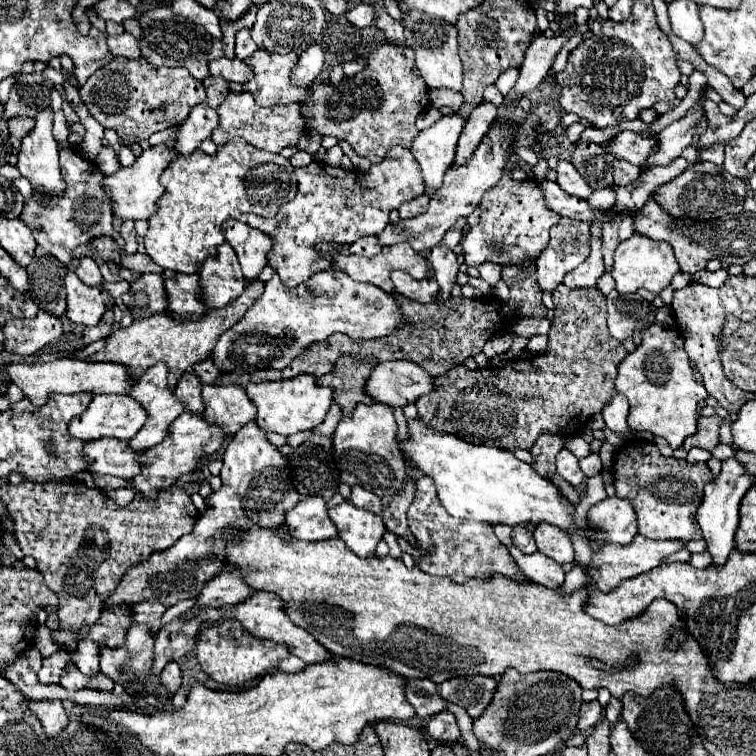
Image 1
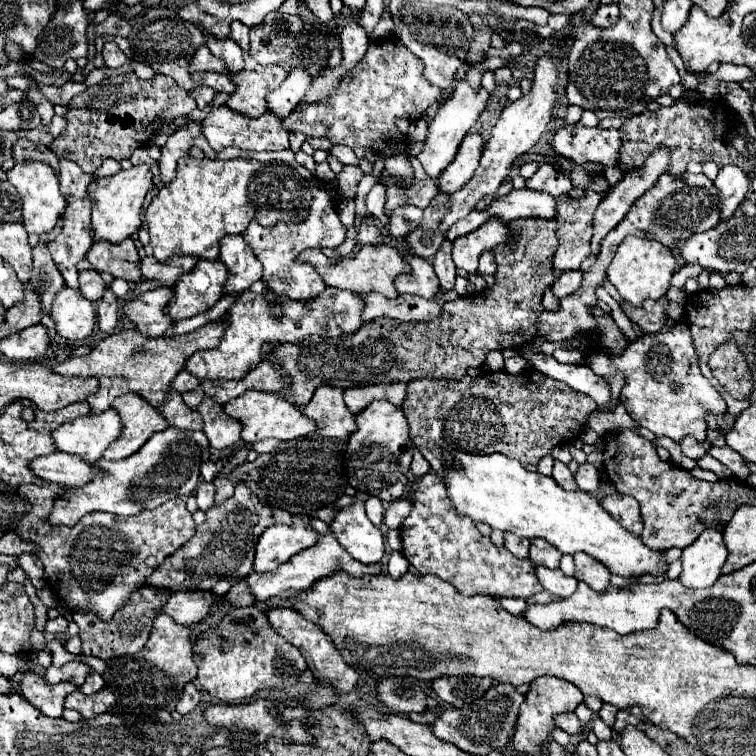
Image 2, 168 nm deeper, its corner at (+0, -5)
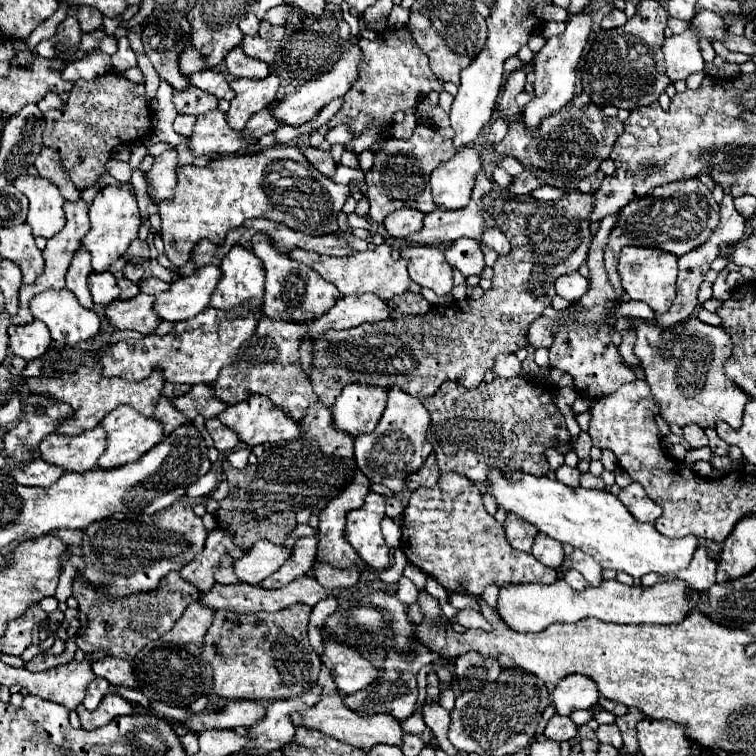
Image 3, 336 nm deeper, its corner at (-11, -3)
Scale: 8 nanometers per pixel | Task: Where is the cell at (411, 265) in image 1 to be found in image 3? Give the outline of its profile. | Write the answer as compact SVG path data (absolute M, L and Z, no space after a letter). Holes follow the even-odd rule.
M387 244L377 246L375 250L365 250L357 252L349 258L339 258L339 256L323 256L307 250L289 250L289 258L307 264L315 272L319 272L325 280L337 286L337 290L347 296L347 294L377 294L383 300L391 300L397 294L403 294L409 288L409 274L407 274L407 260L393 260L391 258L391 248Z

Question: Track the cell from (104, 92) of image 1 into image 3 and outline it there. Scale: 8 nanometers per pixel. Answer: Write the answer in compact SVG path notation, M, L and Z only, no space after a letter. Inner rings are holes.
M117 72L97 76L93 80L77 80L61 110L43 112L45 130L43 144L61 156L61 162L77 186L89 188L105 172L105 162L113 150L143 138L151 132L151 108L145 100L145 88L133 84Z

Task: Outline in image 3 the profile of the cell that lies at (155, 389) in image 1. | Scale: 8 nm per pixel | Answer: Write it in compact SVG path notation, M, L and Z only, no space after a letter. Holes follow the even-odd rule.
M117 406L107 418L103 418L101 426L107 432L107 450L99 456L97 468L115 468L125 466L127 462L137 462L147 450L163 440L163 426L153 418L143 418L131 406Z

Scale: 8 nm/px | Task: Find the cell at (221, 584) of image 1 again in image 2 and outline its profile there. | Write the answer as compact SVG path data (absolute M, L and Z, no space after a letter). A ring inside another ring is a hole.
M326 534L326 536L320 536L312 548L298 552L296 556L292 556L292 560L280 564L274 572L252 572L250 576L244 578L244 582L248 584L248 588L252 588L252 594L256 596L258 602L266 602L288 590L300 592L300 590L312 586L312 582L320 580L320 576L330 576L336 570L346 570L350 576L364 576L364 574L380 574L382 566L380 564L372 564L372 566L360 564L348 552L344 552L344 548L340 548L340 544L336 542L336 538L332 534Z

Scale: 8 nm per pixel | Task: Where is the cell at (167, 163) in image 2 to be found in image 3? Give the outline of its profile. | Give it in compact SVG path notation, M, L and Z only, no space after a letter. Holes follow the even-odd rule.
M177 150L163 152L155 158L153 168L147 172L147 194L151 202L161 202L173 196L177 184Z

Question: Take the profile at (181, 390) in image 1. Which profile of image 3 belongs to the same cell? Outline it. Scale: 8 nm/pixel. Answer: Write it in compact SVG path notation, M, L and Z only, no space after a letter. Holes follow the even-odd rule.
M159 398L153 418L163 424L163 434L165 434L165 436L171 434L177 426L181 426L181 424L187 422L187 418L185 418L179 410L175 410L175 408L171 406L171 400L169 400L169 398Z

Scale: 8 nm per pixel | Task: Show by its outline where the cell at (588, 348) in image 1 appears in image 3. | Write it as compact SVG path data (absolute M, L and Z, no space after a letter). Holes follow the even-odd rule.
M523 376L505 380L495 378L493 382L481 382L473 390L467 390L457 382L445 382L433 396L423 398L423 404L431 414L427 440L433 446L441 472L459 472L477 484L487 482L489 468L503 470L503 474L523 470L527 474L545 476L549 468L543 450L557 440L571 440L571 434L563 422L563 414L553 406L553 388L539 386L535 380L527 382Z

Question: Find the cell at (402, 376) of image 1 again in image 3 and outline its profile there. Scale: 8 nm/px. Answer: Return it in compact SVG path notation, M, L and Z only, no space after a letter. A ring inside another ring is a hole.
M347 384L331 406L333 426L345 434L361 436L373 432L387 404L387 388Z

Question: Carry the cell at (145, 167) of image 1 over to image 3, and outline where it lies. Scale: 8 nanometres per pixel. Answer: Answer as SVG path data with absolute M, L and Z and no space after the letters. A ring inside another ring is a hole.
M127 186L101 188L89 208L89 220L91 220L91 230L87 232L87 236L83 236L81 246L87 248L87 252L91 254L93 272L107 272L109 266L127 252L131 240L137 238L141 216L139 216L135 194Z

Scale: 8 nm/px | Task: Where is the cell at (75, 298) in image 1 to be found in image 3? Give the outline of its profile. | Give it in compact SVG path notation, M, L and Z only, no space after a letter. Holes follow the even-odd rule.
M47 290L29 302L31 314L47 324L51 338L59 344L77 344L99 332L99 316L83 308L69 290Z

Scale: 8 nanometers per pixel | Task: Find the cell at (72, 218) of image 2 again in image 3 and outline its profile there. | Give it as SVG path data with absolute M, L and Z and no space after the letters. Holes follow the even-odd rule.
M79 248L75 252L75 256L73 256L73 262L71 262L69 270L67 270L67 284L65 284L65 288L71 290L71 294L75 294L75 298L79 300L79 304L85 306L85 308L93 306L91 294L87 290L87 276L89 274L91 274L89 252Z

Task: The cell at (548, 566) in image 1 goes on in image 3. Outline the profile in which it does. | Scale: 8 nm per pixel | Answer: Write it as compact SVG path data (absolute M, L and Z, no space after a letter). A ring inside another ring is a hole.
M567 570L563 576L561 576L571 588L575 588L575 590L583 590L583 588L587 588L589 584L587 584L587 580L577 572L577 570Z

